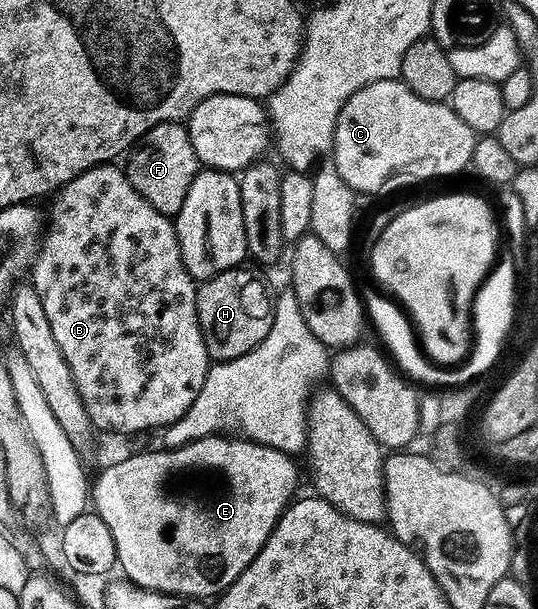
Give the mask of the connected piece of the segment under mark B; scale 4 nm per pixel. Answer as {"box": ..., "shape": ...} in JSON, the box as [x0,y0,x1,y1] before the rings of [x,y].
{"box":[30,164,210,433],"shape":[[[119,164],[95,165],[90,171],[78,175],[70,183],[61,185],[58,192],[51,198],[52,218],[47,218],[46,228],[42,233],[40,253],[36,264],[30,270],[30,281],[38,288],[42,303],[45,305],[47,322],[53,332],[54,340],[61,349],[62,358],[70,367],[78,395],[89,413],[95,428],[113,429],[116,433],[144,433],[147,429],[170,427],[180,417],[186,416],[188,409],[198,399],[198,391],[202,391],[202,383],[208,374],[210,358],[204,342],[203,331],[198,321],[198,311],[195,310],[197,282],[186,271],[186,263],[182,259],[182,251],[178,243],[176,226],[169,218],[164,217],[128,181],[127,172],[119,169]]]}

